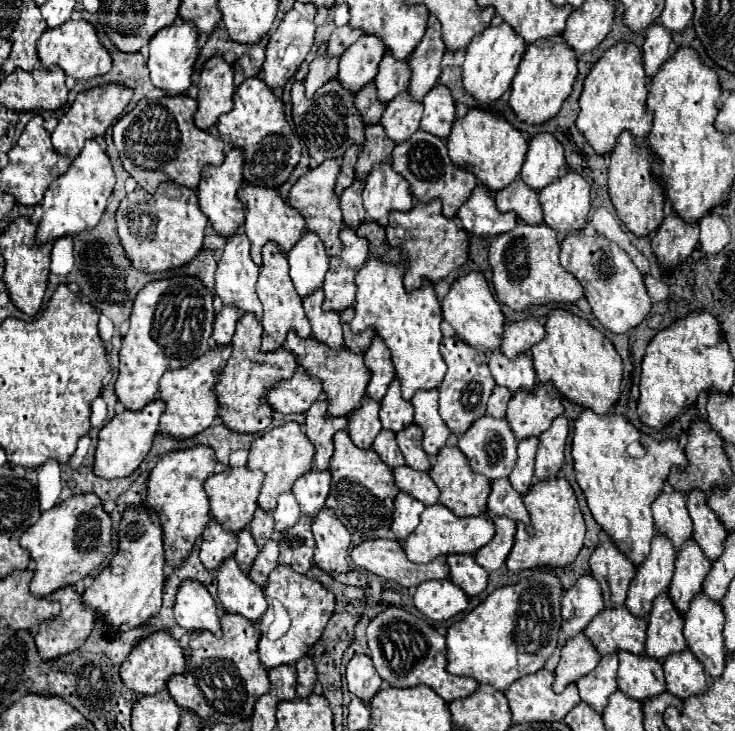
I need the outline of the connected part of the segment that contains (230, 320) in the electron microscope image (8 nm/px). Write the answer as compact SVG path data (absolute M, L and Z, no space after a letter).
M224 305L214 321L214 339L218 345L228 345L234 335L236 321L240 319L240 311L232 309L230 305Z

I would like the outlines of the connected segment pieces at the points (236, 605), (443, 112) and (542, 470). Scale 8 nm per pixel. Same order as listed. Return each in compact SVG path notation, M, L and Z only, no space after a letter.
M226 557L224 565L216 569L218 599L228 613L240 613L250 621L258 621L266 611L262 589L240 569L234 557Z
M434 85L428 95L422 99L424 103L424 115L420 129L438 135L440 139L446 139L452 127L452 121L456 117L456 107L452 93L446 85Z
M564 415L552 421L550 429L546 429L538 439L538 453L536 453L536 479L554 477L564 461L564 445L568 437L568 421Z

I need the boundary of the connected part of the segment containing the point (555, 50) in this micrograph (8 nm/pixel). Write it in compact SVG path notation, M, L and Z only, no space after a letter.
M562 33L558 37L550 37L548 41L534 41L532 45L528 45L528 49L518 65L518 73L512 81L510 107L522 121L528 121L534 125L544 123L546 119L554 117L560 111L562 101L572 91L576 73L578 73L576 53L570 45L564 45Z

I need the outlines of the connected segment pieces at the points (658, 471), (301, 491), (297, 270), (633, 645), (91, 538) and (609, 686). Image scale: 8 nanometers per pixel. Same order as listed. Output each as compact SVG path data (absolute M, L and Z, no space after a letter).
M584 409L574 423L572 457L576 481L586 495L594 519L634 565L640 565L648 555L650 541L656 533L650 505L662 491L670 469L684 469L688 463L678 439L668 437L664 441L654 441L614 411L600 417L598 413L592 413L592 409Z
M312 467L308 473L304 473L304 477L294 483L292 491L302 507L302 515L314 517L314 513L324 507L324 501L330 491L330 479L332 475L328 473L328 469L320 471Z
M304 229L300 241L296 241L296 245L288 251L288 263L290 277L300 297L306 297L322 287L328 271L328 253L316 233Z
M620 605L620 609L602 609L602 613L588 625L586 635L592 639L600 655L618 653L622 649L642 653L646 629L648 623L644 617L636 617L628 613L626 605Z
M94 493L72 495L70 499L42 511L40 519L20 537L20 545L26 547L36 561L34 579L30 591L40 597L48 597L52 591L74 585L96 569L112 553L112 523L104 511L100 497Z
M602 657L602 661L592 673L576 681L580 699L602 713L608 703L608 697L616 691L616 669L618 657Z

